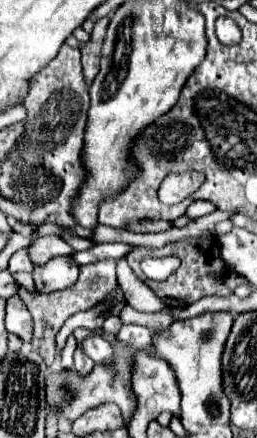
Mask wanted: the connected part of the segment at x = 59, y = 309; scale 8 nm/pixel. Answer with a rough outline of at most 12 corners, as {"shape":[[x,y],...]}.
{"shape":[[114,260],[80,266],[78,282],[40,296],[18,286],[34,320],[32,350],[50,366],[56,334],[118,288]]}

